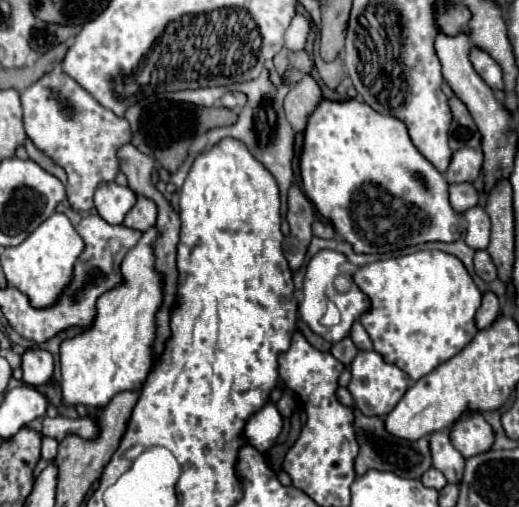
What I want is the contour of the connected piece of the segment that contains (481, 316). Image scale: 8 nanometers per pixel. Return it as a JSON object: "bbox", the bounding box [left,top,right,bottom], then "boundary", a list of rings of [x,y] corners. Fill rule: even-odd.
{"bbox":[474,293,498,329],"boundary":[[[486,293],[486,295],[482,297],[480,309],[476,311],[474,325],[476,325],[478,329],[486,329],[486,327],[490,327],[490,325],[494,323],[496,315],[498,315],[498,299],[496,299],[494,293]]]}

